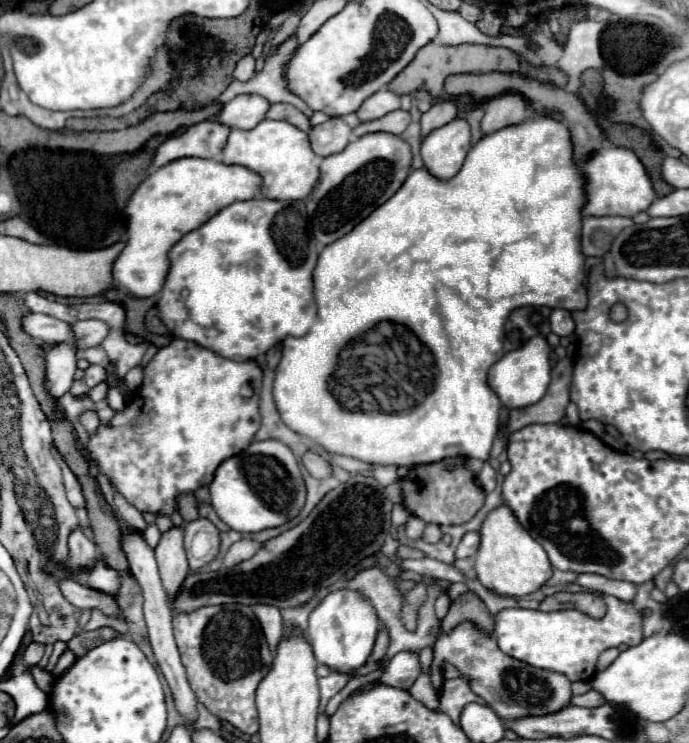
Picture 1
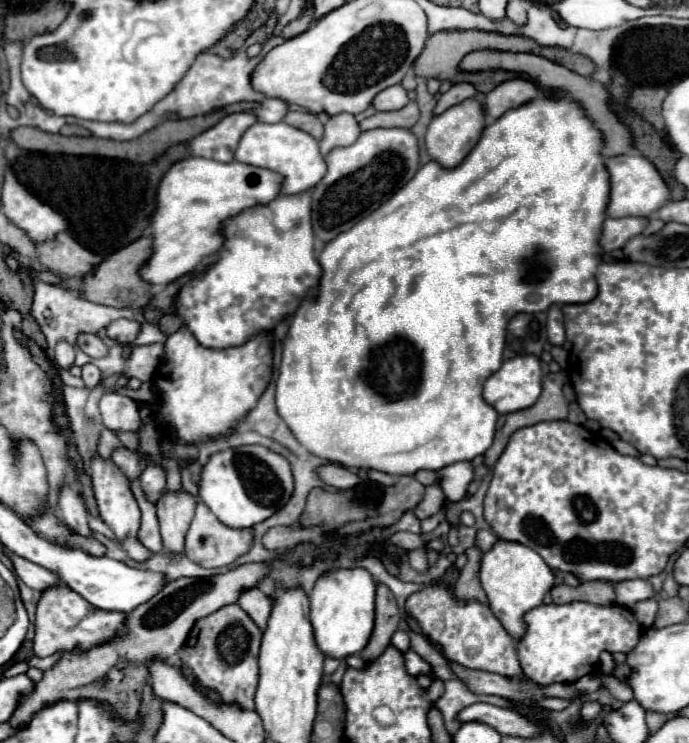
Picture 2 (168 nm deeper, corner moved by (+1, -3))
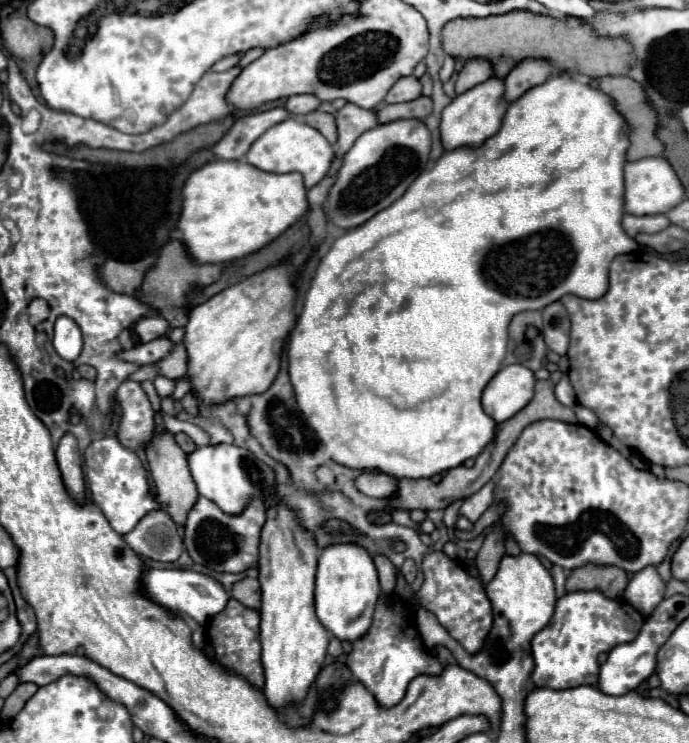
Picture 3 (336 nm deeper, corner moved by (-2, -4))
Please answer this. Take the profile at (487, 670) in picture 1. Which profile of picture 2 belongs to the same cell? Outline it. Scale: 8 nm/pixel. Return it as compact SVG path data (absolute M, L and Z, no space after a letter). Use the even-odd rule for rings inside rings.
M430 584L426 590L416 592L406 600L406 612L418 620L430 644L442 646L442 652L448 660L468 668L510 676L512 680L526 680L522 666L516 658L514 638L502 628L502 624L494 618L488 606L478 602L468 602L462 606L454 600L452 590L440 588L438 584Z

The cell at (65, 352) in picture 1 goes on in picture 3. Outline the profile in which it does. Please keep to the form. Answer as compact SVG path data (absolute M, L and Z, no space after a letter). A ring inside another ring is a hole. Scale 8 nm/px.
M59 317L55 321L53 347L59 353L59 357L63 357L65 361L75 361L79 357L83 341L81 341L81 331L73 319Z

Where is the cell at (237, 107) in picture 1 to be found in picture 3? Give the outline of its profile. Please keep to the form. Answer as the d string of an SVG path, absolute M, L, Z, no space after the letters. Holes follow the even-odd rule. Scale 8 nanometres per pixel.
M293 95L289 97L285 109L291 111L293 115L307 115L315 111L321 105L321 99L317 95Z

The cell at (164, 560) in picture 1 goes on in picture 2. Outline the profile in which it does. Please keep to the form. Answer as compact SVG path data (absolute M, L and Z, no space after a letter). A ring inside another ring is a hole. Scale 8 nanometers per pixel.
M184 490L174 494L168 492L164 498L158 500L158 520L160 520L160 534L162 534L162 552L166 556L176 556L184 552L184 536L188 532L190 520L194 518L196 500L186 494Z

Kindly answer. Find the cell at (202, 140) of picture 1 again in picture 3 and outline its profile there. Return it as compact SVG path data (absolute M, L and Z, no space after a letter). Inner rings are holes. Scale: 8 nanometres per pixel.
M275 107L269 111L245 115L241 119L237 119L235 125L231 127L231 131L213 147L213 153L219 159L243 159L245 153L249 151L249 147L253 145L253 141L257 141L257 137L261 137L261 133L265 133L269 127L273 127L285 119L291 119L291 117L293 115L285 107Z

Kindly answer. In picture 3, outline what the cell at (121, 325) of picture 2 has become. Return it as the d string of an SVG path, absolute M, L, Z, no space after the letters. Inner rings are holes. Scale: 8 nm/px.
M149 317L149 319L139 319L135 323L135 333L139 337L139 341L147 343L147 341L153 341L157 337L163 337L167 335L171 329L169 321L163 319L163 317Z

